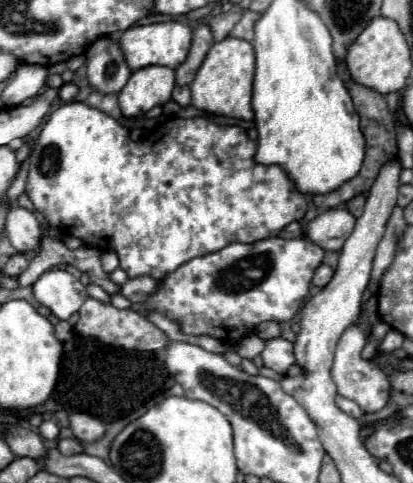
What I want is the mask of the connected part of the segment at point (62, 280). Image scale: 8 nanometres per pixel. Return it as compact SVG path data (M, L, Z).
M47 270L33 284L33 296L59 320L69 320L87 298L85 286L67 270Z

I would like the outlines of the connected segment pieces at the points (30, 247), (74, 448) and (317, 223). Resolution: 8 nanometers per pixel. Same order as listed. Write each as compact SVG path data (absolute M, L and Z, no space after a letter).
M21 206L9 208L5 232L7 232L7 238L17 252L25 254L25 252L35 252L39 248L41 226L35 220L35 216Z
M61 438L59 444L57 444L57 450L65 456L73 456L73 454L79 454L83 452L83 444L75 438Z
M331 208L319 214L307 226L307 236L311 242L321 246L327 252L341 252L347 236L355 228L355 216L349 210Z

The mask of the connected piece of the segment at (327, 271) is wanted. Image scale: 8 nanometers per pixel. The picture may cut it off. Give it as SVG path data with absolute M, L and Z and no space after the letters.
M321 264L317 270L315 270L315 276L313 276L313 284L319 286L319 288L325 288L333 276L333 268L329 268L327 264Z

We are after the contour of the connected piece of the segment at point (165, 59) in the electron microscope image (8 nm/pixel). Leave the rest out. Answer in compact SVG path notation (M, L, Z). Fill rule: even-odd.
M169 20L169 22L159 22L159 24L147 24L147 26L131 26L127 28L121 38L119 46L123 50L123 56L127 60L127 66L131 70L139 70L145 66L167 66L167 68L177 68L185 62L189 46L191 46L191 28L187 24Z

